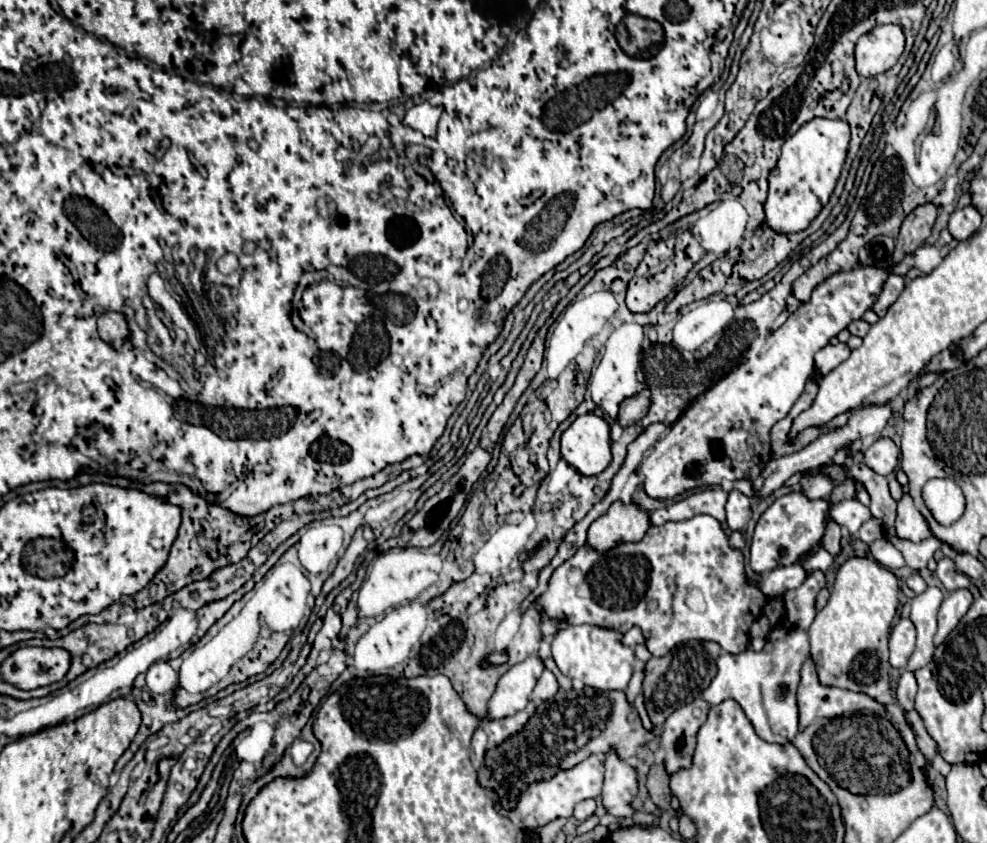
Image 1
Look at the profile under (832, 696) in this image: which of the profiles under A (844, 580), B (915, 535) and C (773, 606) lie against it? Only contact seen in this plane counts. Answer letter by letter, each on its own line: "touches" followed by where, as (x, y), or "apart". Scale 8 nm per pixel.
A: touches (841, 687)
B: apart
C: apart

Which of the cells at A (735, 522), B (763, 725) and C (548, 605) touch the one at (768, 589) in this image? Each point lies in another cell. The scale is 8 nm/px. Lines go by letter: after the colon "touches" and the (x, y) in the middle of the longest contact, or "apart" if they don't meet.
A: apart
B: touches (795, 588)
C: touches (761, 591)

